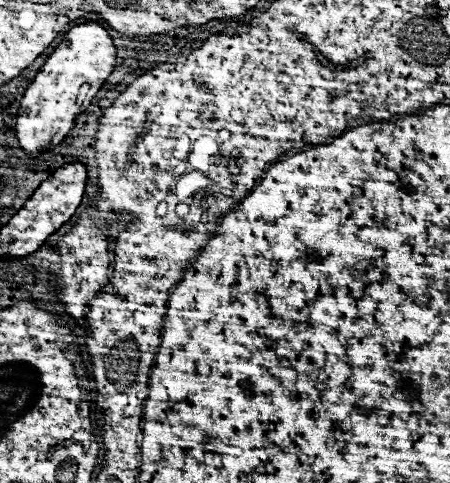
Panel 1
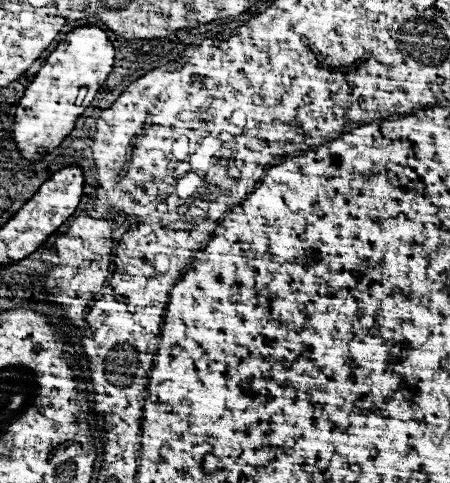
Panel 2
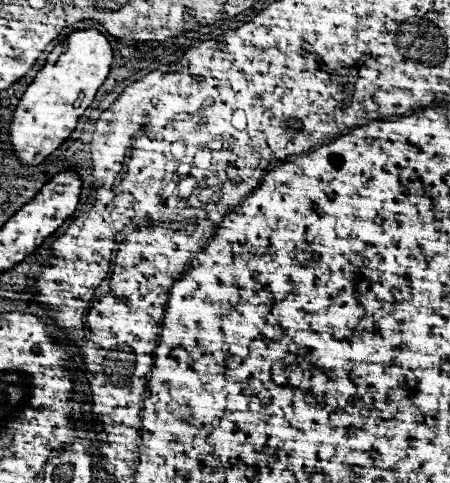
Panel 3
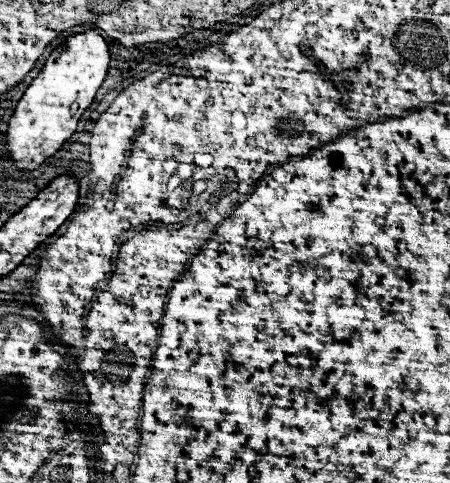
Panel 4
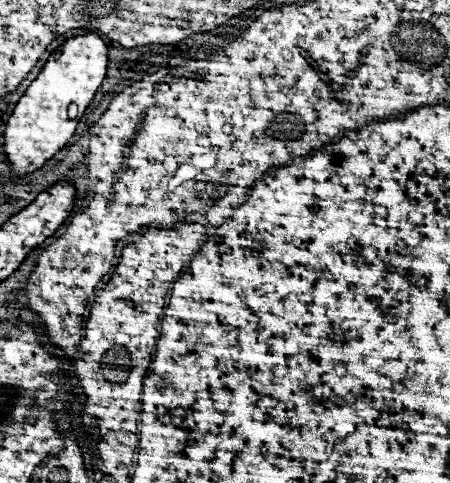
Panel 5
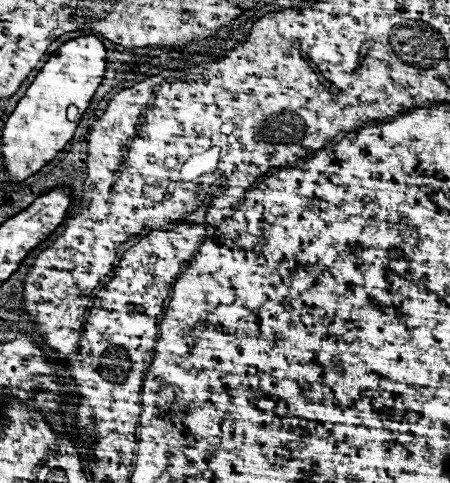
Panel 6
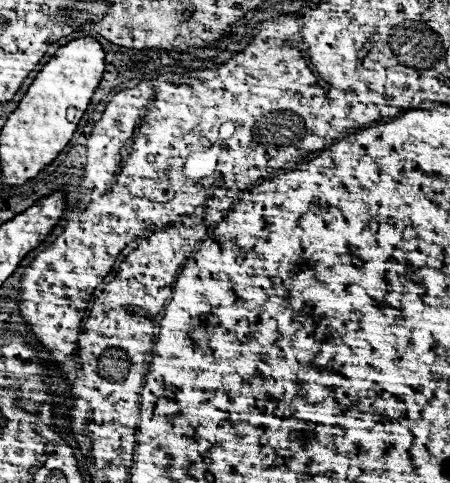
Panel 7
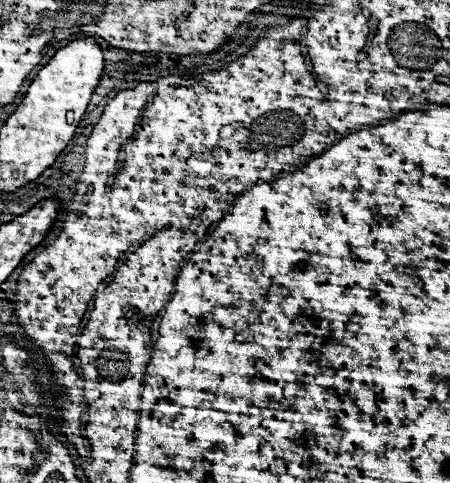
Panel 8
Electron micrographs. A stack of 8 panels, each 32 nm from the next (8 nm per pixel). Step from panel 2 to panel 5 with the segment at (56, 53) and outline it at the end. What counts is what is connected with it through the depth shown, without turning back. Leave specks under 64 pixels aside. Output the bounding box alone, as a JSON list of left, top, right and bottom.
[4,32,106,178]

